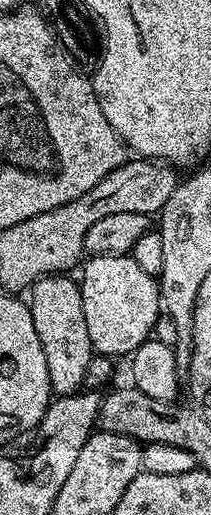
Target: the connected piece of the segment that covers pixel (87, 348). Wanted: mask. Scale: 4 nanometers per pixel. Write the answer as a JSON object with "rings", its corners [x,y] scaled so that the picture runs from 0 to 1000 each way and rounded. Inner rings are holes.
{"rings":[[[308,532],[199,536],[128,575],[166,649],[185,649],[185,672],[204,672],[204,695],[223,695],[232,751],[270,769],[351,767],[398,748],[412,703],[431,703],[450,687],[431,649],[412,649],[412,617],[393,617],[393,579],[370,546],[327,540]]]}

